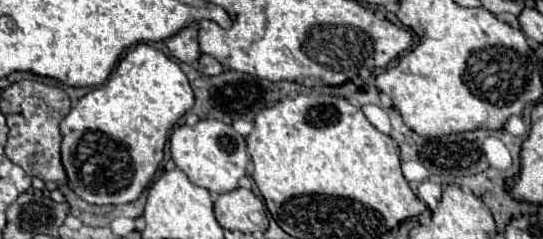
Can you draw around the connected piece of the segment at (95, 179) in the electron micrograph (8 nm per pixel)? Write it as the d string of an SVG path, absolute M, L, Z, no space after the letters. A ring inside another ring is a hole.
M147 43L131 47L109 81L81 97L61 121L61 161L71 189L93 205L137 201L163 159L171 127L193 103L189 79L175 61Z

